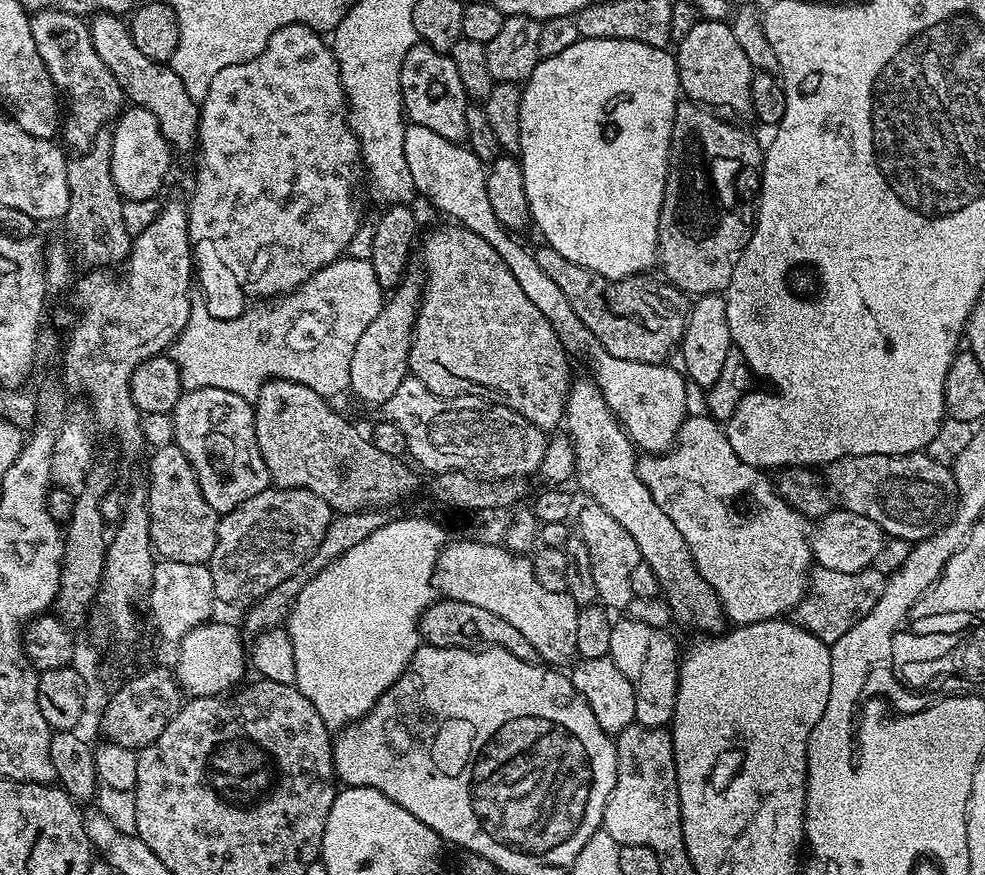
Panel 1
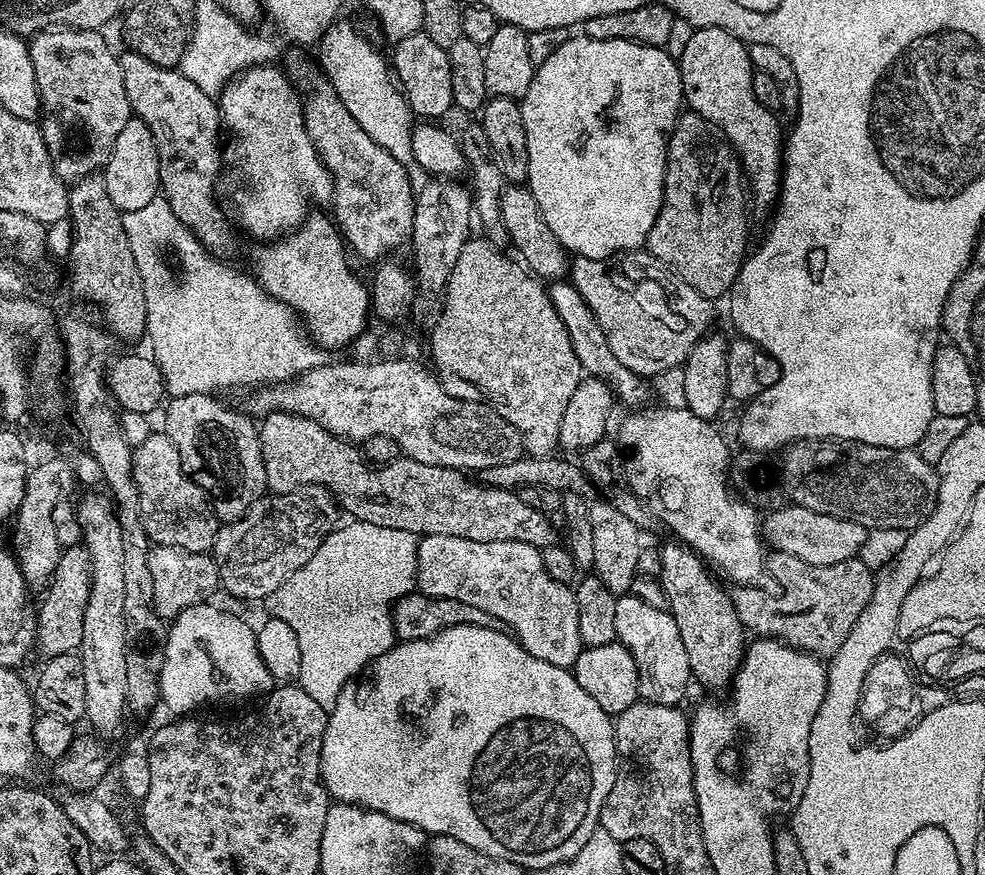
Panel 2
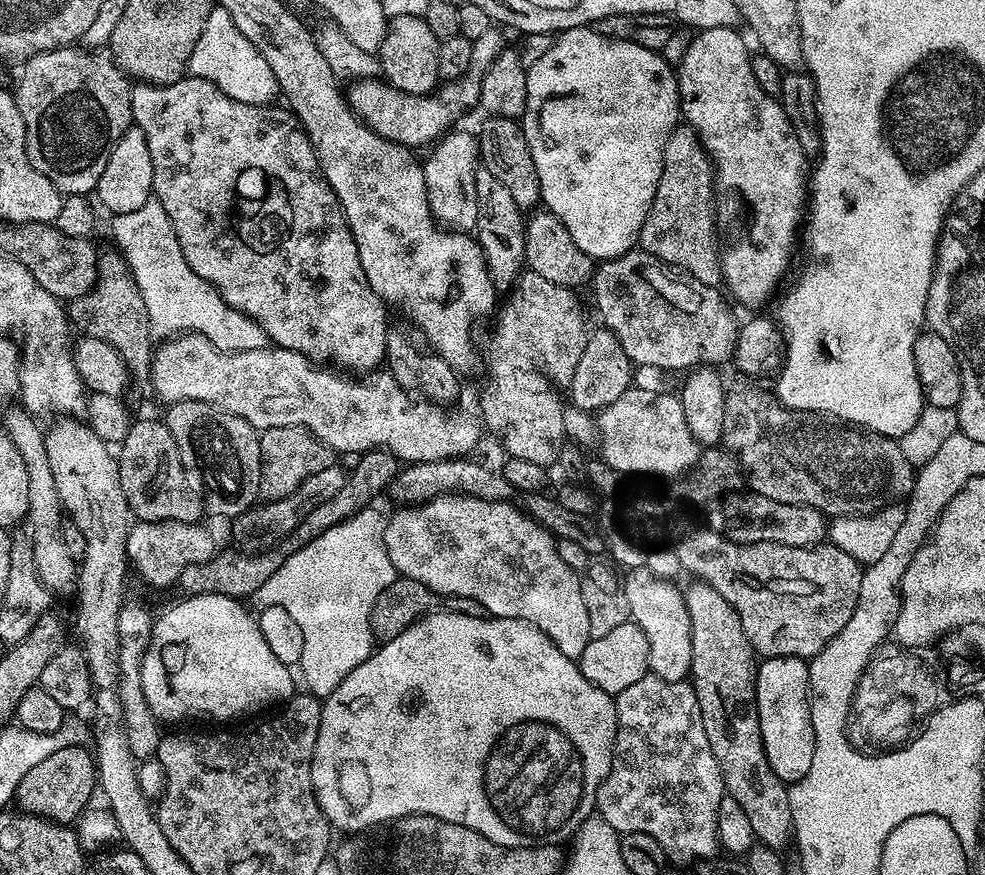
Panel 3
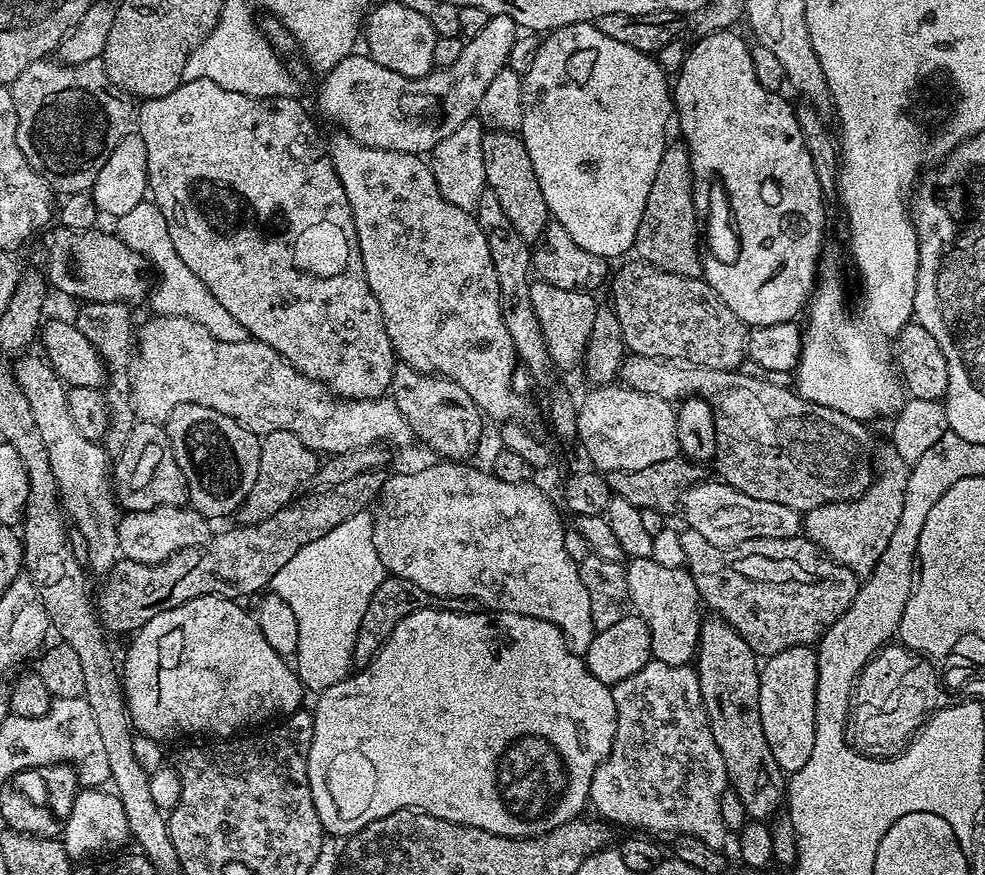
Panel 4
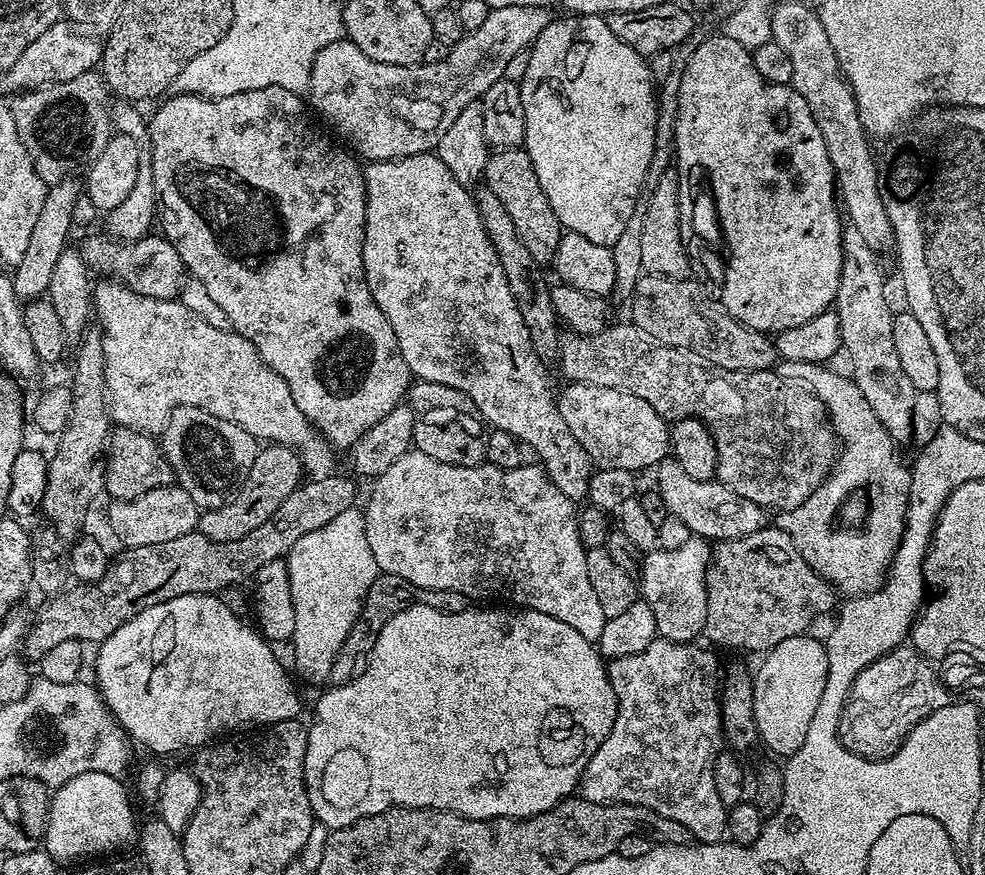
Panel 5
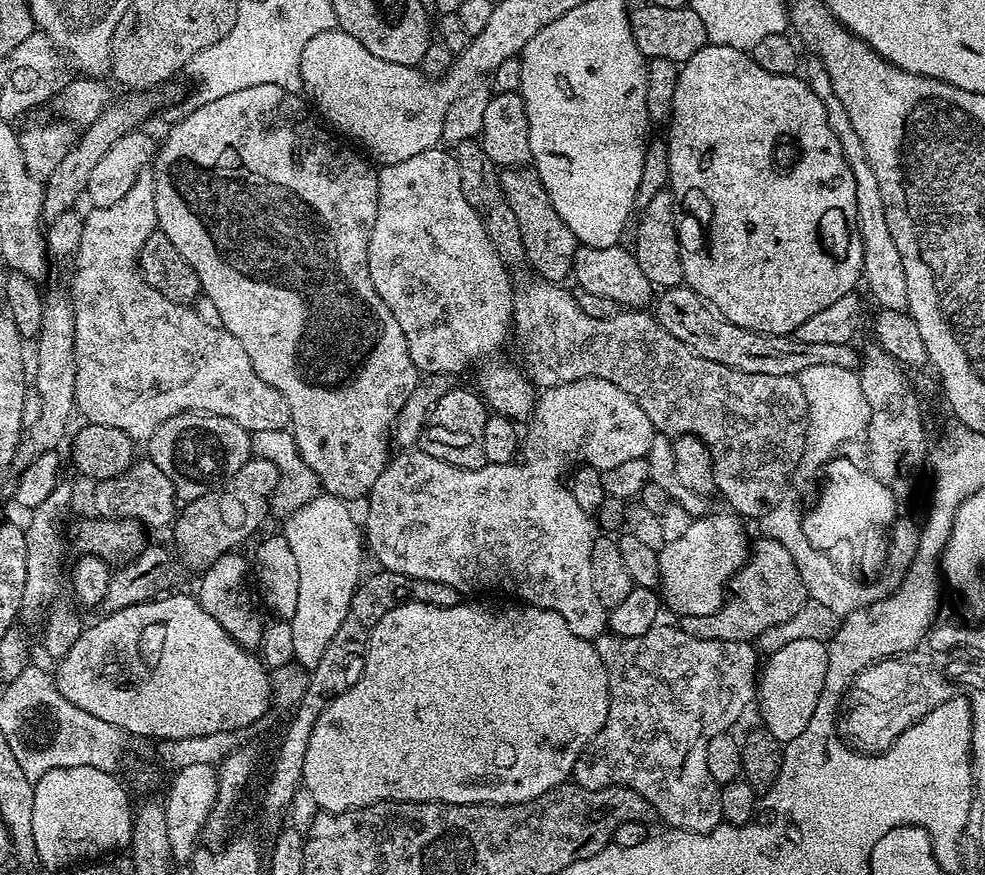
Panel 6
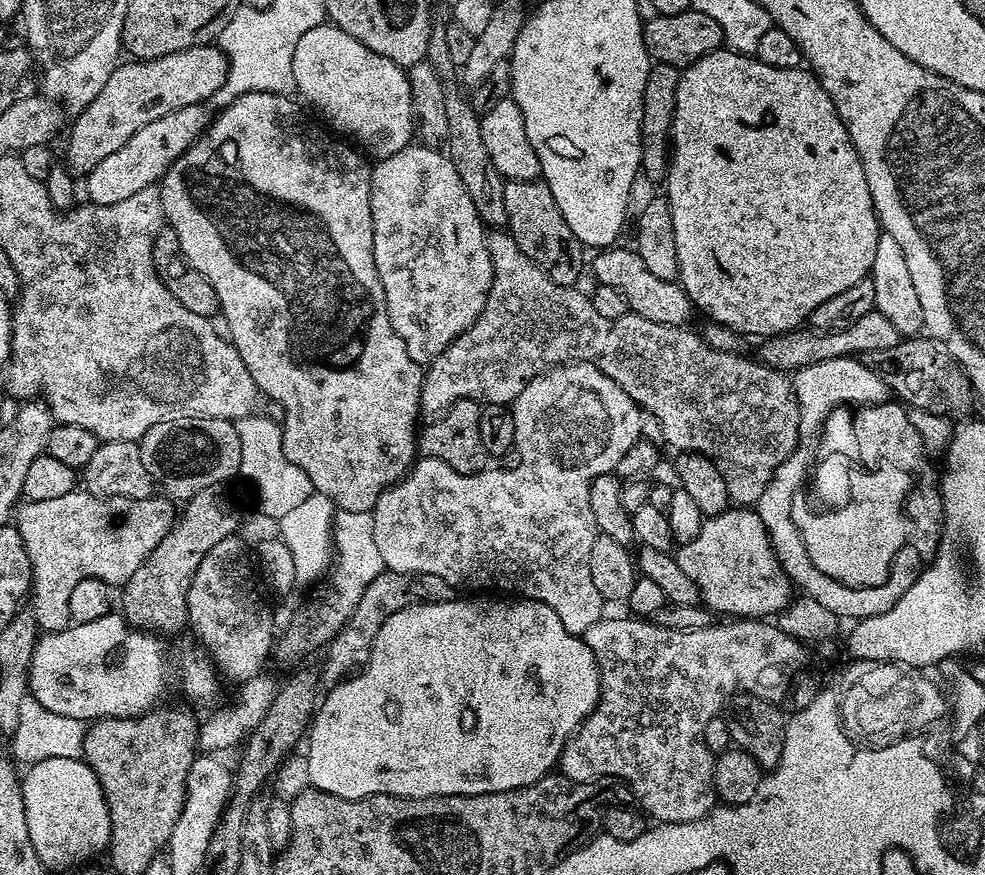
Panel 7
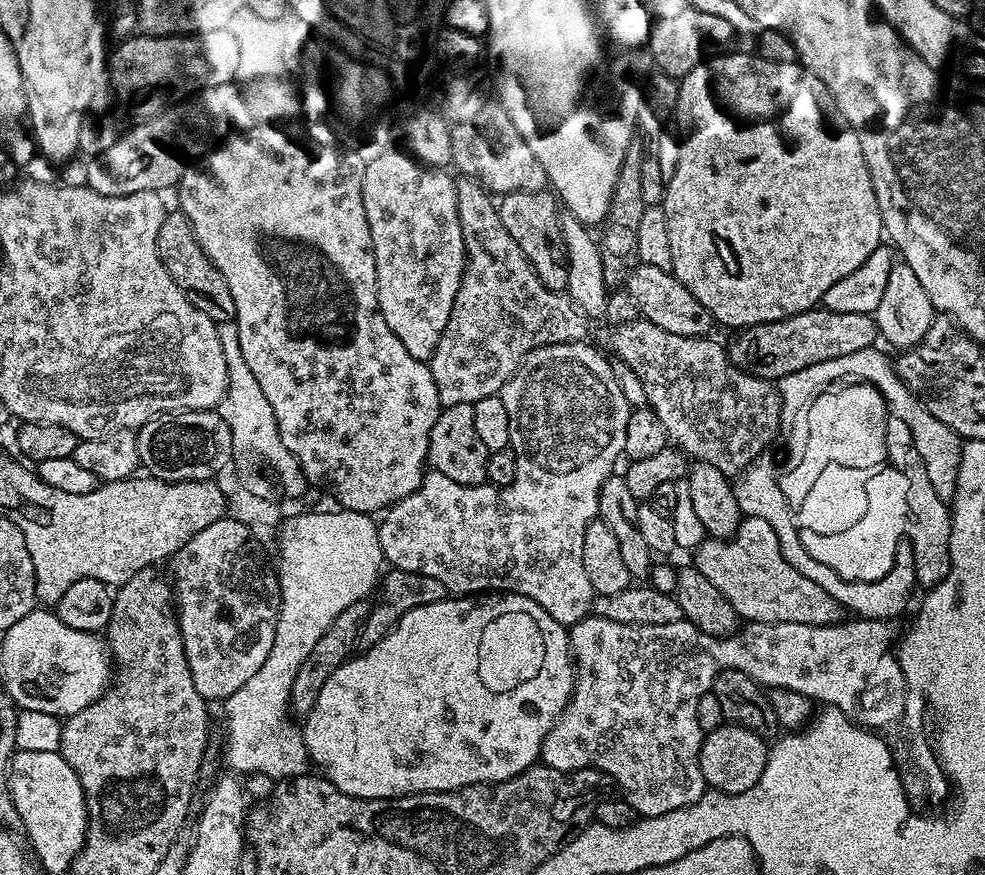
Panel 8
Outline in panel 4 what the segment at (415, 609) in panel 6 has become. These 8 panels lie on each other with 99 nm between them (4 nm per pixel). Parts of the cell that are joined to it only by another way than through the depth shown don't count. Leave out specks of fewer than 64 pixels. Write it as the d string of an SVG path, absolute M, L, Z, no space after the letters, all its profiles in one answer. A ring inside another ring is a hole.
M440 606L419 608L394 626L390 638L369 664L319 693L317 700L320 701L312 712L314 738L310 742L308 755L310 794L325 833L332 835L333 832L336 836L351 837L370 822L401 812L404 808L428 812L434 818L499 836L541 836L583 813L580 811L584 804L586 808L589 803L594 770L598 770L598 766L610 754L616 733L616 707L611 687L590 674L583 655L570 651L568 639L560 633L558 626L522 614L491 610L450 612Z

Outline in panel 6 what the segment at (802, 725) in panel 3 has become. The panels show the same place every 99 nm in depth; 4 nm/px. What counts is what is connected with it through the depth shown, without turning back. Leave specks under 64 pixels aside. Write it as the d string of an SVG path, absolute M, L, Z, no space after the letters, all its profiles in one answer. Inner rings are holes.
M800 636L797 640L788 640L784 645L781 646L780 649L777 650L776 653L773 654L772 657L769 658L768 661L763 661L762 671L758 676L758 687L756 690L756 700L758 701L758 705L760 704L760 716L764 719L762 722L763 727L768 730L770 734L774 736L777 740L781 742L787 742L789 740L793 740L794 738L798 738L798 734L802 734L802 730L806 730L806 725L810 722L810 717L814 714L814 706L818 706L818 694L822 694L822 682L826 682L826 666L828 665L828 645L822 639L815 640L812 636Z

